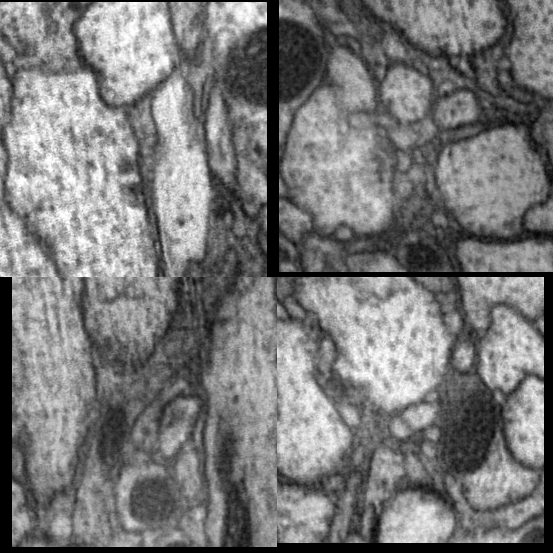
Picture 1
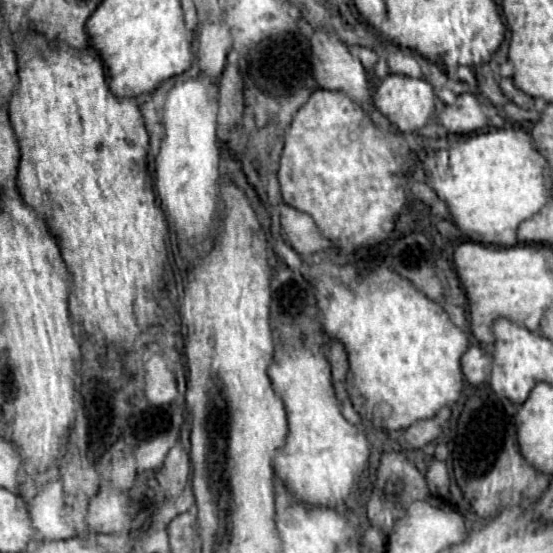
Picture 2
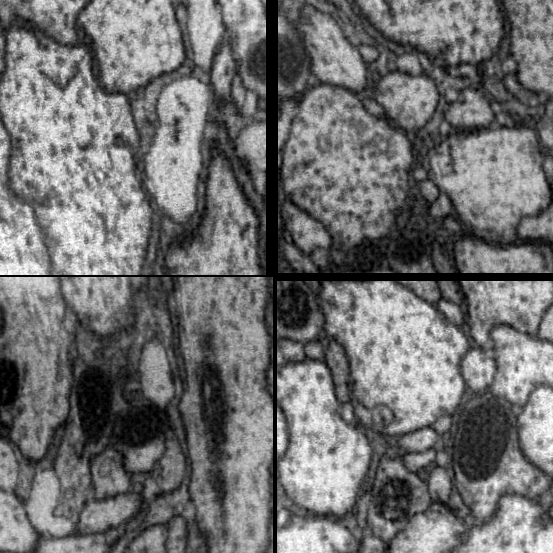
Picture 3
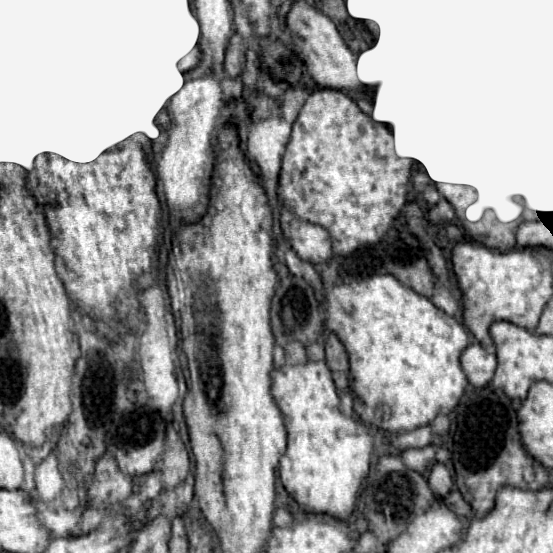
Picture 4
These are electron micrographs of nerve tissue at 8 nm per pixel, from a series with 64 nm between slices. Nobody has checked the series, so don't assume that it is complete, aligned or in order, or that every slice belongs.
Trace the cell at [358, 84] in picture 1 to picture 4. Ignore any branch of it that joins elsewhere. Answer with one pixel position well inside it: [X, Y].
[316, 39]

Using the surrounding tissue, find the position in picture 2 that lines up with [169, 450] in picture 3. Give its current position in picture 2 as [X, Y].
[173, 450]

